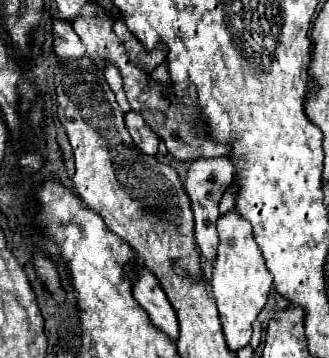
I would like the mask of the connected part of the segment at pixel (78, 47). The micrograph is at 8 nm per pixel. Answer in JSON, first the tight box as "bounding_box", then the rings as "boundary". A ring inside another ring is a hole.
{"bounding_box":[54,21,84,59],"boundary":[[[54,21],[54,53],[58,59],[80,59],[84,57],[84,43],[72,31],[72,23],[68,21]]]}

